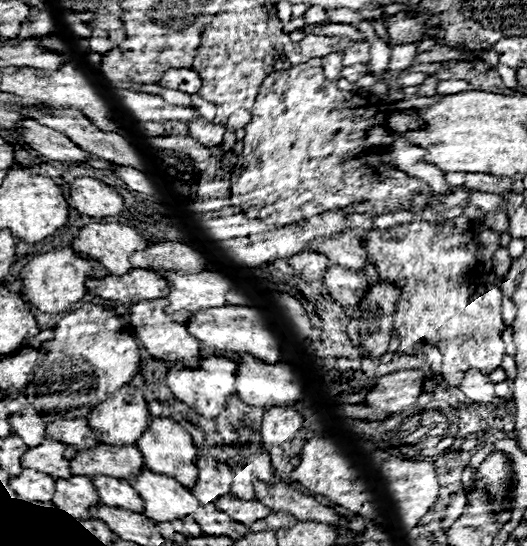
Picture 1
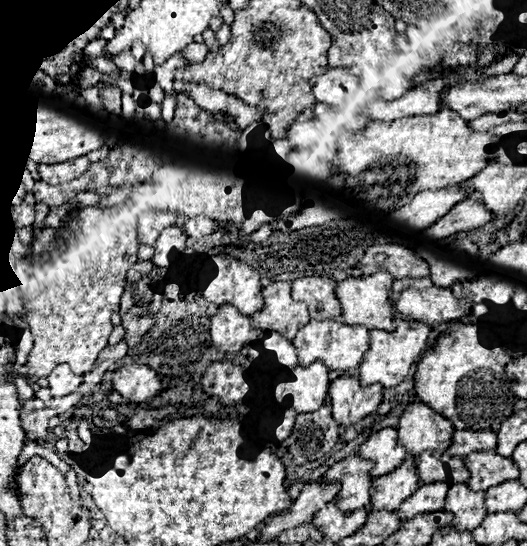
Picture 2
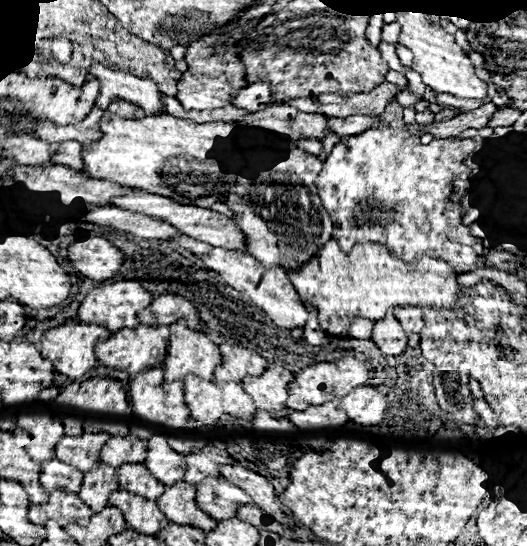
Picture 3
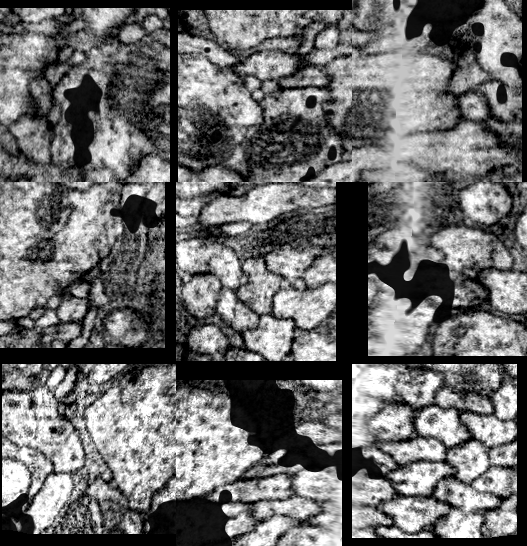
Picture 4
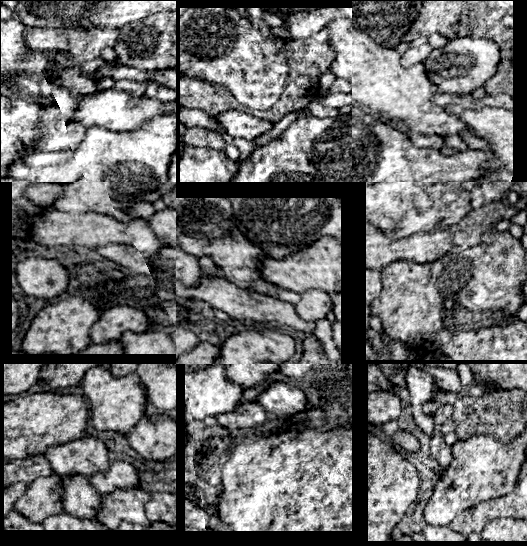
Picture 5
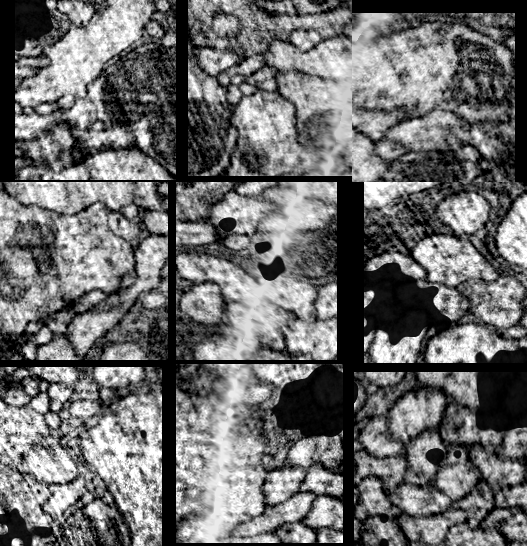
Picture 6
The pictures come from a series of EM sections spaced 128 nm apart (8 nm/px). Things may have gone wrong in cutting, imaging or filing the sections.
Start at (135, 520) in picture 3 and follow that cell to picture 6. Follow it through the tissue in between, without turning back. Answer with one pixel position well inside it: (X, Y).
(430, 530)

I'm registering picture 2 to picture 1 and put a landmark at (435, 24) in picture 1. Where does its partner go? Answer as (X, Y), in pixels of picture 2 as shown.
(102, 59)

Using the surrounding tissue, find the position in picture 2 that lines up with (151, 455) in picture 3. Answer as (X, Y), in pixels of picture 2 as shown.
(422, 463)

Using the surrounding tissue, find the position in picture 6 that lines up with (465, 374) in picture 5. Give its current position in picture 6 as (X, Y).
(21, 342)

